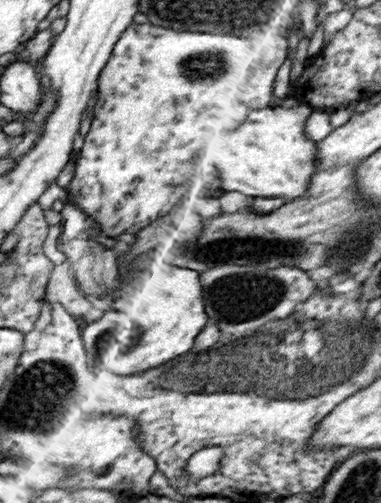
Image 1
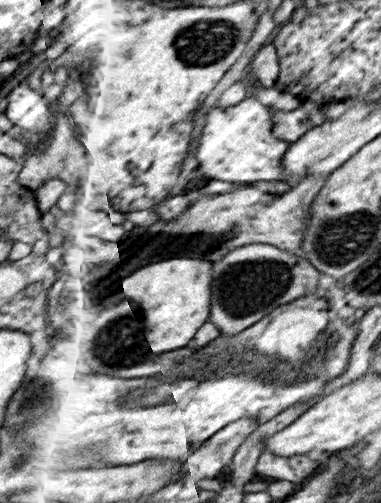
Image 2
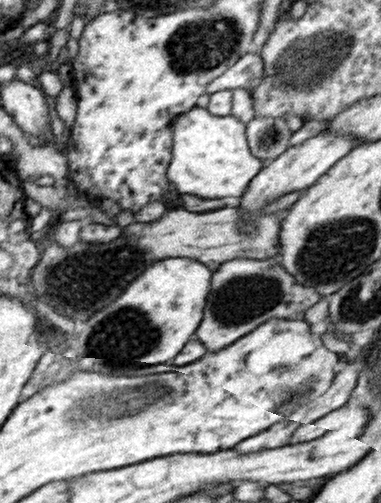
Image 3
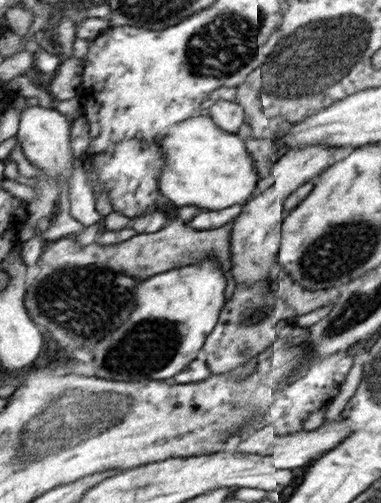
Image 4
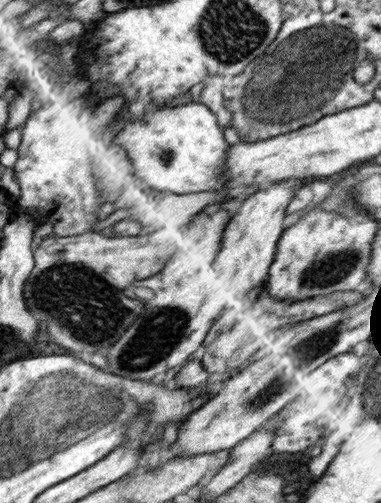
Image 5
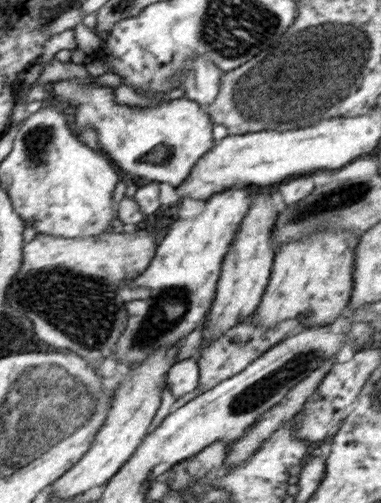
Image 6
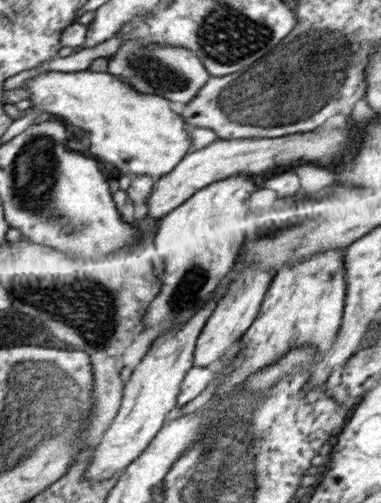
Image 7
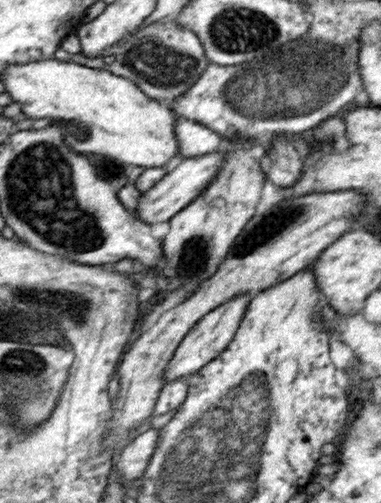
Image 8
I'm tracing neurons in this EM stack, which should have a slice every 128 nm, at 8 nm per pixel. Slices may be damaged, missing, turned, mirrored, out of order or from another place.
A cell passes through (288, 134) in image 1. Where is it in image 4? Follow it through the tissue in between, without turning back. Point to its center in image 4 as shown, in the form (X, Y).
(203, 167)

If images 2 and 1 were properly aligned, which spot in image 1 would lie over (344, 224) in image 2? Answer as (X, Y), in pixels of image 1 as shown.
(354, 229)

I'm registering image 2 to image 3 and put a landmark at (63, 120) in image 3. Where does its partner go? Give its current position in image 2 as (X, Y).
(75, 143)

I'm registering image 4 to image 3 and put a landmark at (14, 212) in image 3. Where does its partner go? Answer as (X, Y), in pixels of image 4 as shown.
(23, 225)

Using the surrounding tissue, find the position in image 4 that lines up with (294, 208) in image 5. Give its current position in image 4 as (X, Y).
(295, 196)

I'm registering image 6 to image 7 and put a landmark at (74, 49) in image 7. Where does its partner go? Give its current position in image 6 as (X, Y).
(78, 47)

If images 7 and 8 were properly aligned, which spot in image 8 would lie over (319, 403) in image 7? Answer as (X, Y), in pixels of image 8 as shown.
(312, 404)

